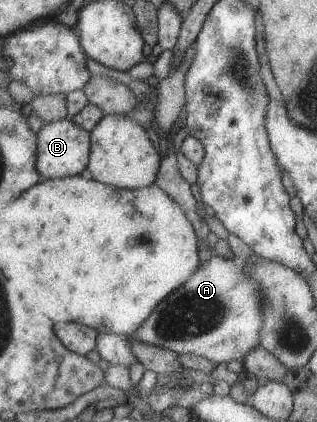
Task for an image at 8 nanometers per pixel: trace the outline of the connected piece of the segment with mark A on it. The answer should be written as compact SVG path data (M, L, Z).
M215 253L207 262L198 264L190 277L181 286L169 292L160 300L149 316L133 332L134 337L141 343L151 343L157 347L174 353L197 355L210 360L213 364L241 361L242 358L259 345L259 335L262 324L262 294L257 283L244 275L244 268L235 258L222 258Z

